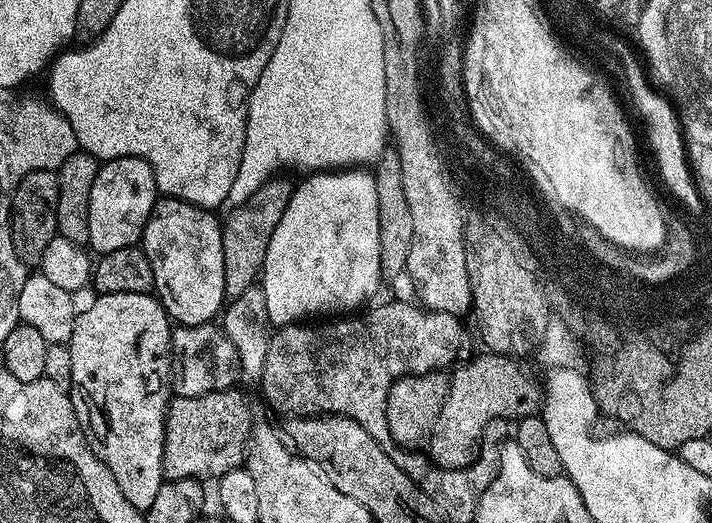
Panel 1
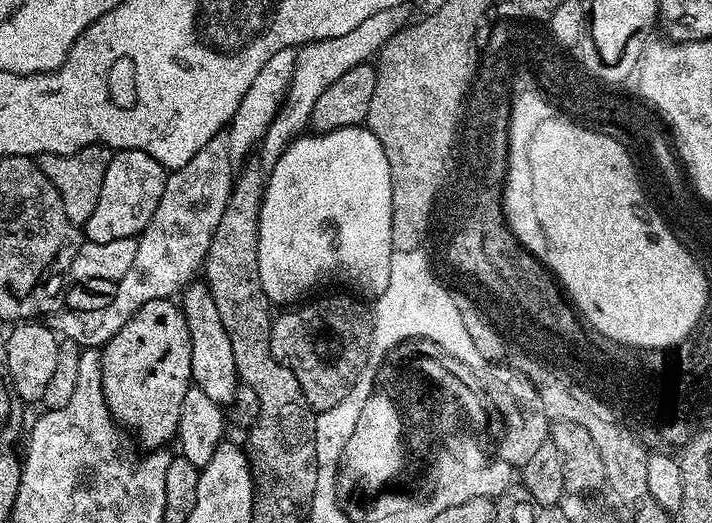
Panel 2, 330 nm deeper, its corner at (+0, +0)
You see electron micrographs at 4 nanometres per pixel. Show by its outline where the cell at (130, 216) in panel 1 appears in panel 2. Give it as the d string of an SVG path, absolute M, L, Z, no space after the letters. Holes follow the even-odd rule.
M121 148L106 166L106 179L102 182L102 195L94 214L82 226L88 240L94 242L115 242L118 238L139 237L144 228L154 218L158 202L162 198L166 170L150 154L142 150Z

